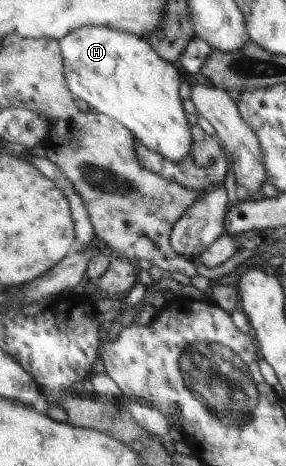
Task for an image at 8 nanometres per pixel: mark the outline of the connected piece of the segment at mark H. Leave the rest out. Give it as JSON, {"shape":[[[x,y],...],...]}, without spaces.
{"shape":[[[82,26],[60,38],[64,76],[72,95],[87,102],[97,114],[105,114],[130,130],[141,146],[152,150],[161,158],[180,163],[191,154],[193,137],[191,124],[186,119],[182,98],[178,93],[180,83],[186,78],[174,63],[164,60],[142,37],[108,26]]]}

